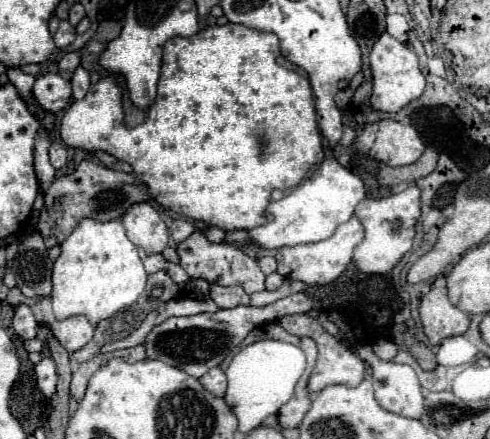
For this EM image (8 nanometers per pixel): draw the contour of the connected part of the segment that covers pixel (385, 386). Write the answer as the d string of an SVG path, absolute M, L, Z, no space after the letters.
M356 346L356 352L372 368L378 404L394 414L420 418L424 412L424 398L416 372L406 364L380 360L370 346Z

